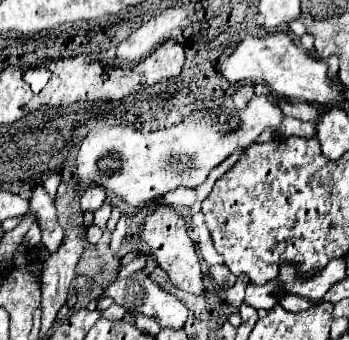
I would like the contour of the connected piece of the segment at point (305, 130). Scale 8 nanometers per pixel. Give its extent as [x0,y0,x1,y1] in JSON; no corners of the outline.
[280,117,316,137]

